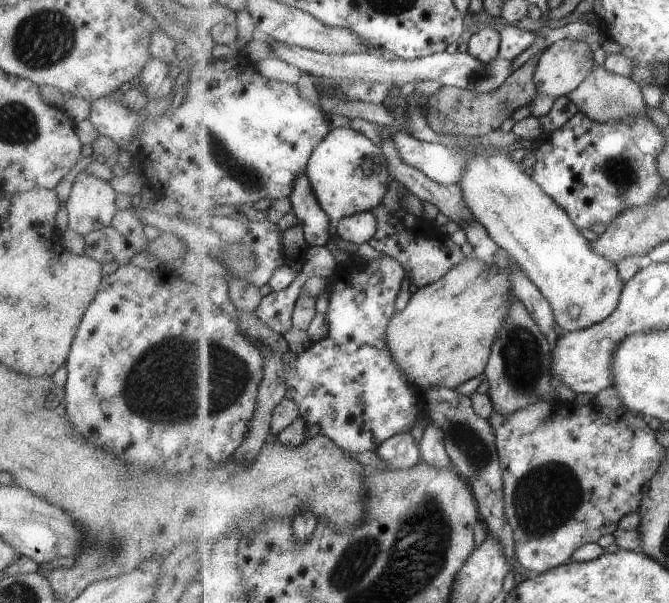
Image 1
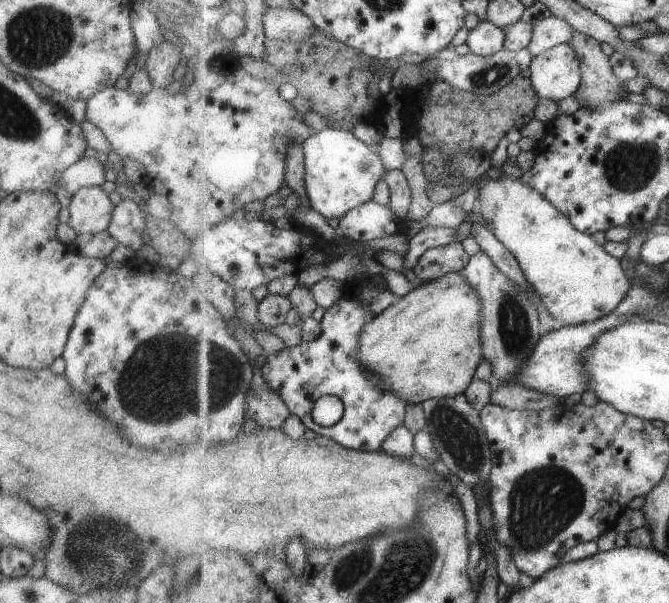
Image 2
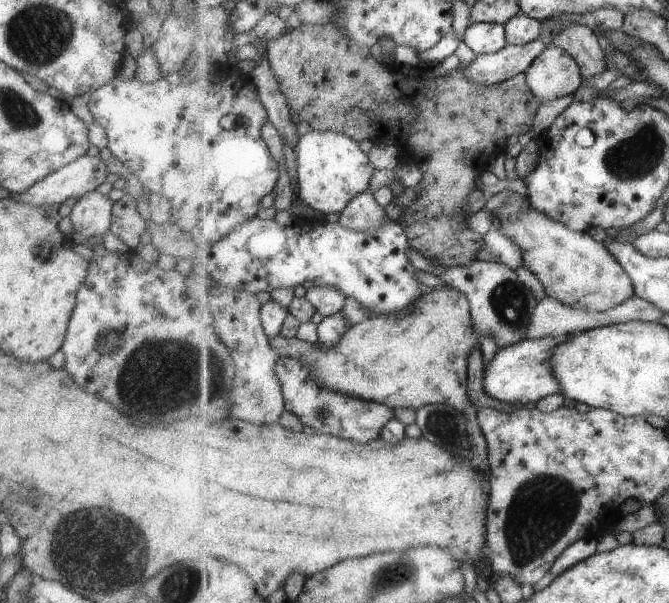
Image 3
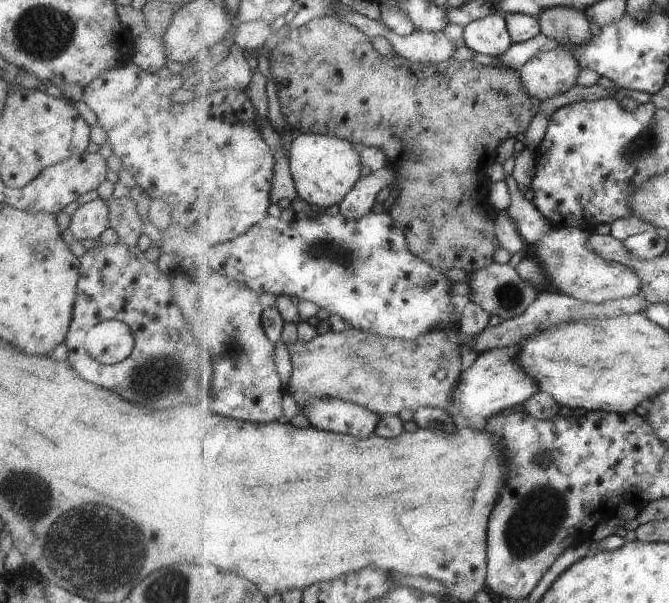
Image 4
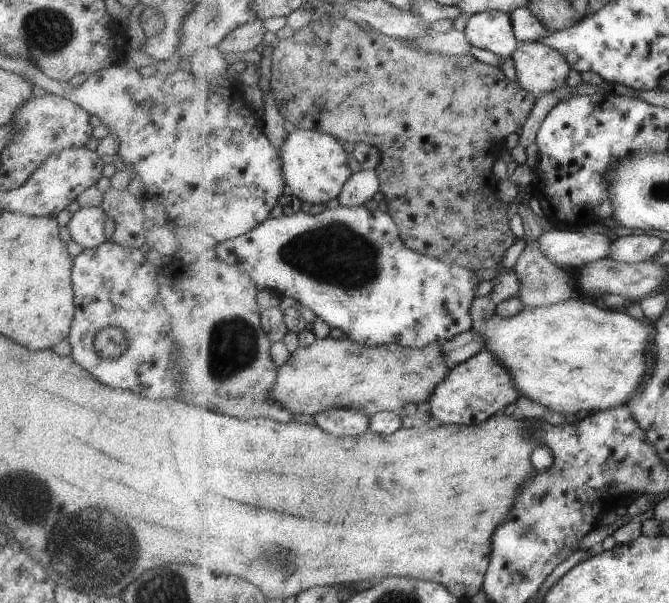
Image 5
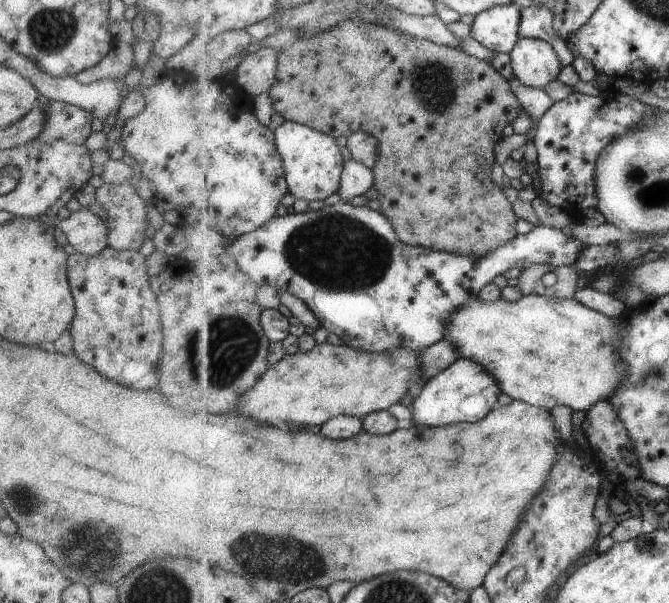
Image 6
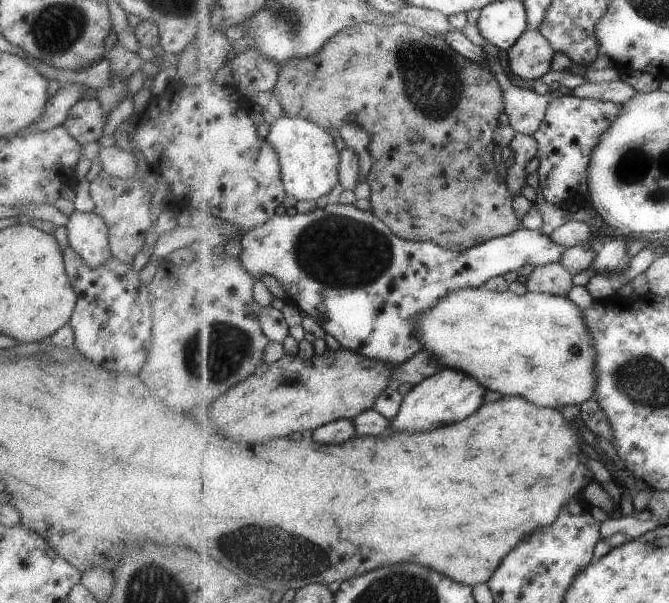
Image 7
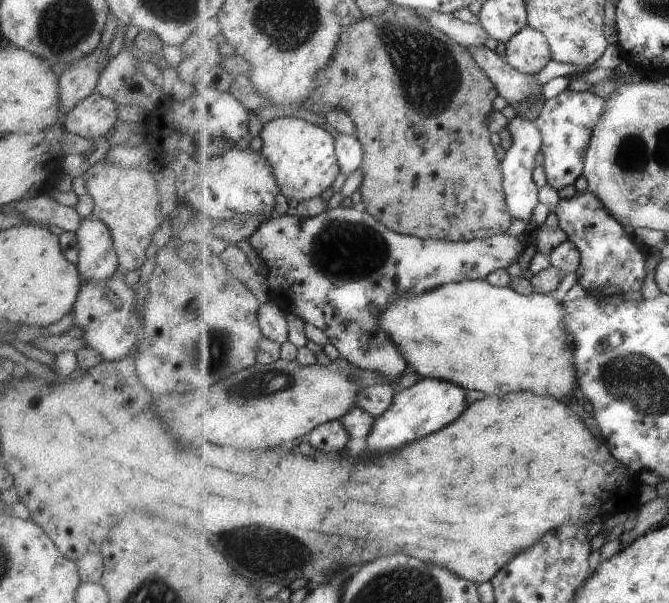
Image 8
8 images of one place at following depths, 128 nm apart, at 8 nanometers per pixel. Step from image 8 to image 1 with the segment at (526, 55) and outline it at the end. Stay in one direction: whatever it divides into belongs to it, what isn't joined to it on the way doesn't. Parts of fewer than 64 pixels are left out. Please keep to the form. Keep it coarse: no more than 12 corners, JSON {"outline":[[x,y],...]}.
{"outline":[[554,42],[539,58],[538,92],[559,98],[595,68],[594,46]]}

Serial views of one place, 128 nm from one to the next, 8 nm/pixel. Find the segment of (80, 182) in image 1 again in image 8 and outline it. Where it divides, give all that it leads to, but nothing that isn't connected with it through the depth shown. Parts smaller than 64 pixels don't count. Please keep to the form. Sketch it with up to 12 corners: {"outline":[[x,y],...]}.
{"outline":[[81,217],[74,235],[82,278],[103,282],[119,269],[109,229]]}

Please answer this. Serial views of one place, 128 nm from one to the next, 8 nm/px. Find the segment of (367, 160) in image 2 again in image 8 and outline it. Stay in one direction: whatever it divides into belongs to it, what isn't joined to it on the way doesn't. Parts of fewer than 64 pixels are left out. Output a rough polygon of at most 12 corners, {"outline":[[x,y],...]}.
{"outline":[[293,116],[259,135],[285,197],[319,197],[342,173],[335,136]]}

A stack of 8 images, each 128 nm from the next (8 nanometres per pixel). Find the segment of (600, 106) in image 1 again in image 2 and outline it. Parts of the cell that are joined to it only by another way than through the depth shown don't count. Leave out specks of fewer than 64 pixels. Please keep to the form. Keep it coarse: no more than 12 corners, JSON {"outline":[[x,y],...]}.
{"outline":[[575,32],[582,60],[576,95],[585,108],[634,97],[622,89],[601,43]]}

